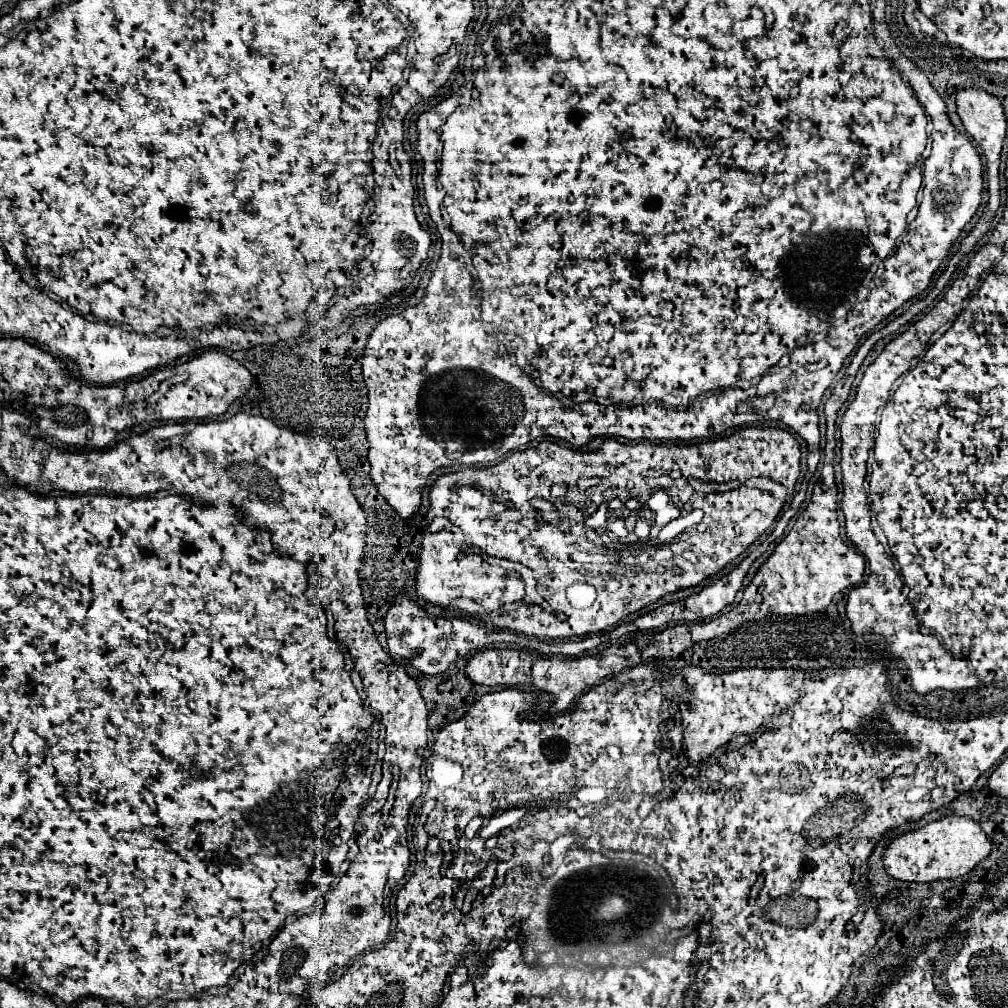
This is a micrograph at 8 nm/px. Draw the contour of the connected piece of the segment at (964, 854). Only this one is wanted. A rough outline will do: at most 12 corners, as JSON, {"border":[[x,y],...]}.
{"border":[[950,815],[890,841],[894,879],[964,877],[990,855],[974,819]]}

